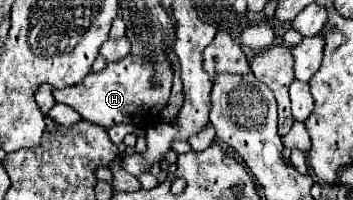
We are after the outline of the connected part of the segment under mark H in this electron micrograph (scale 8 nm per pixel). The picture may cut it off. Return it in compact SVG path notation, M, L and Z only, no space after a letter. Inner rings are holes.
M126 55L118 63L108 63L100 73L86 75L78 85L66 87L66 89L54 89L54 99L58 103L70 105L76 109L82 119L96 123L104 129L112 127L114 123L134 123L138 127L150 127L160 121L160 111L166 107L166 101L170 97L172 89L172 71L168 63L158 63L156 69L152 65L142 63L142 59L134 55ZM158 79L160 83L154 87L150 81Z

